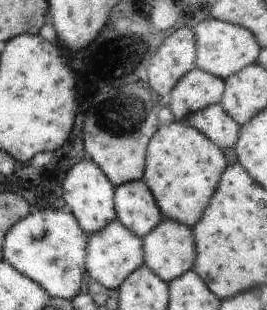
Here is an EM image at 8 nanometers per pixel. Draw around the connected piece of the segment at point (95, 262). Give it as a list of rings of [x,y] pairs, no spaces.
[[[116,218],[102,230],[88,234],[86,246],[86,271],[92,278],[106,288],[117,288],[136,270],[144,265],[143,239],[136,236]]]

